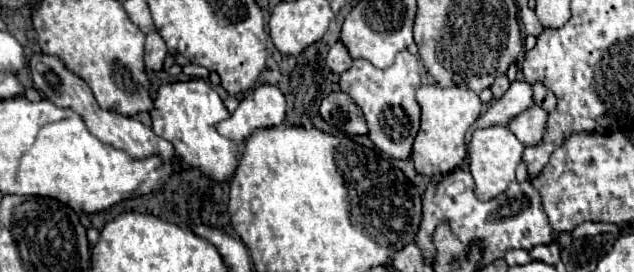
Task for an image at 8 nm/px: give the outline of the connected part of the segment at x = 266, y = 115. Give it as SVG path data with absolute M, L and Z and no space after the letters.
M261 84L243 96L239 108L229 120L217 124L217 130L241 144L255 128L281 126L285 120L285 110L287 100L283 92L273 84Z

